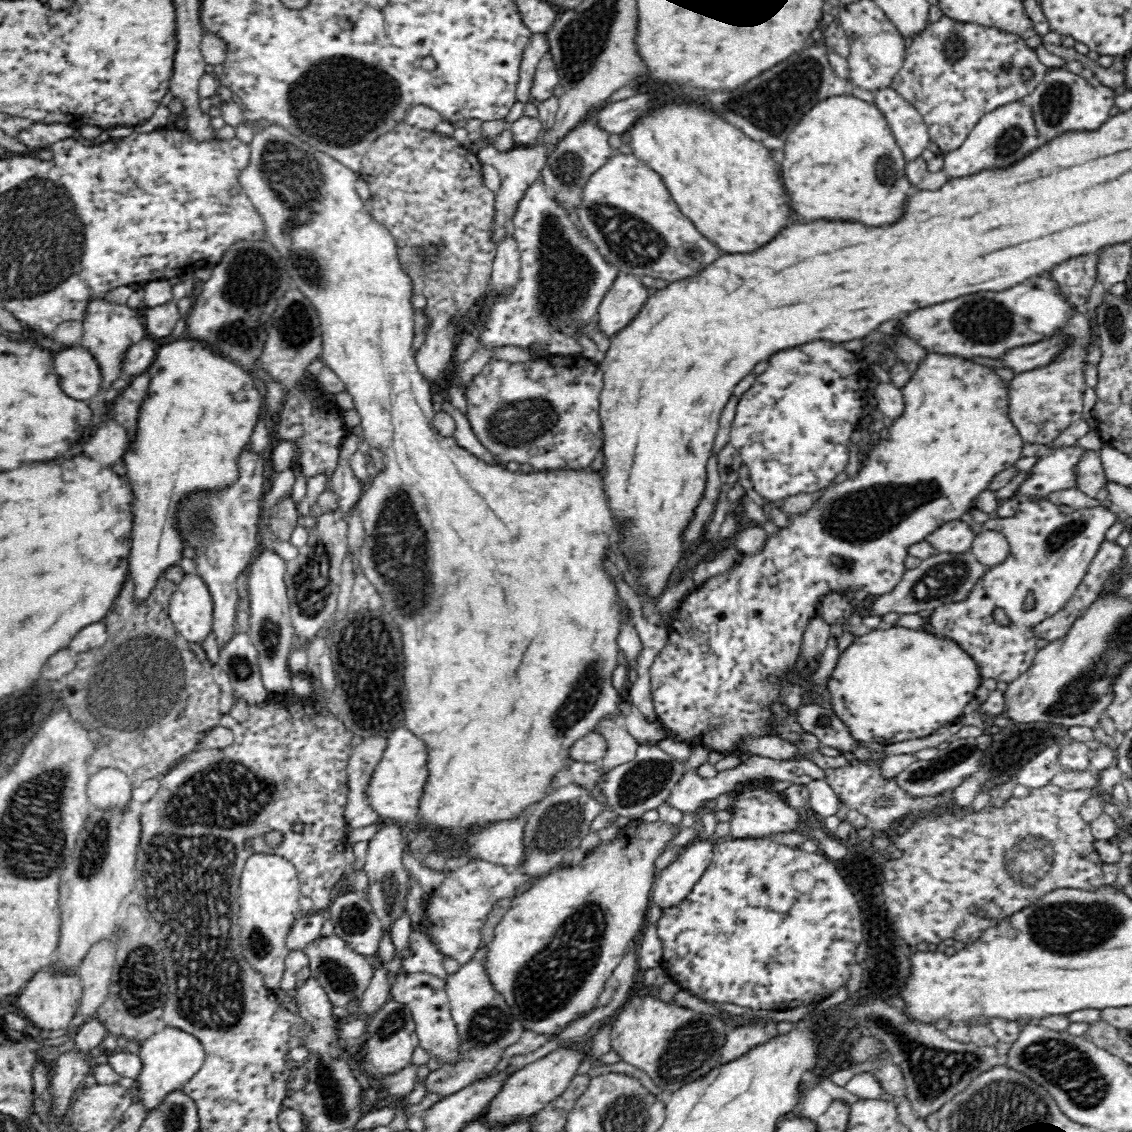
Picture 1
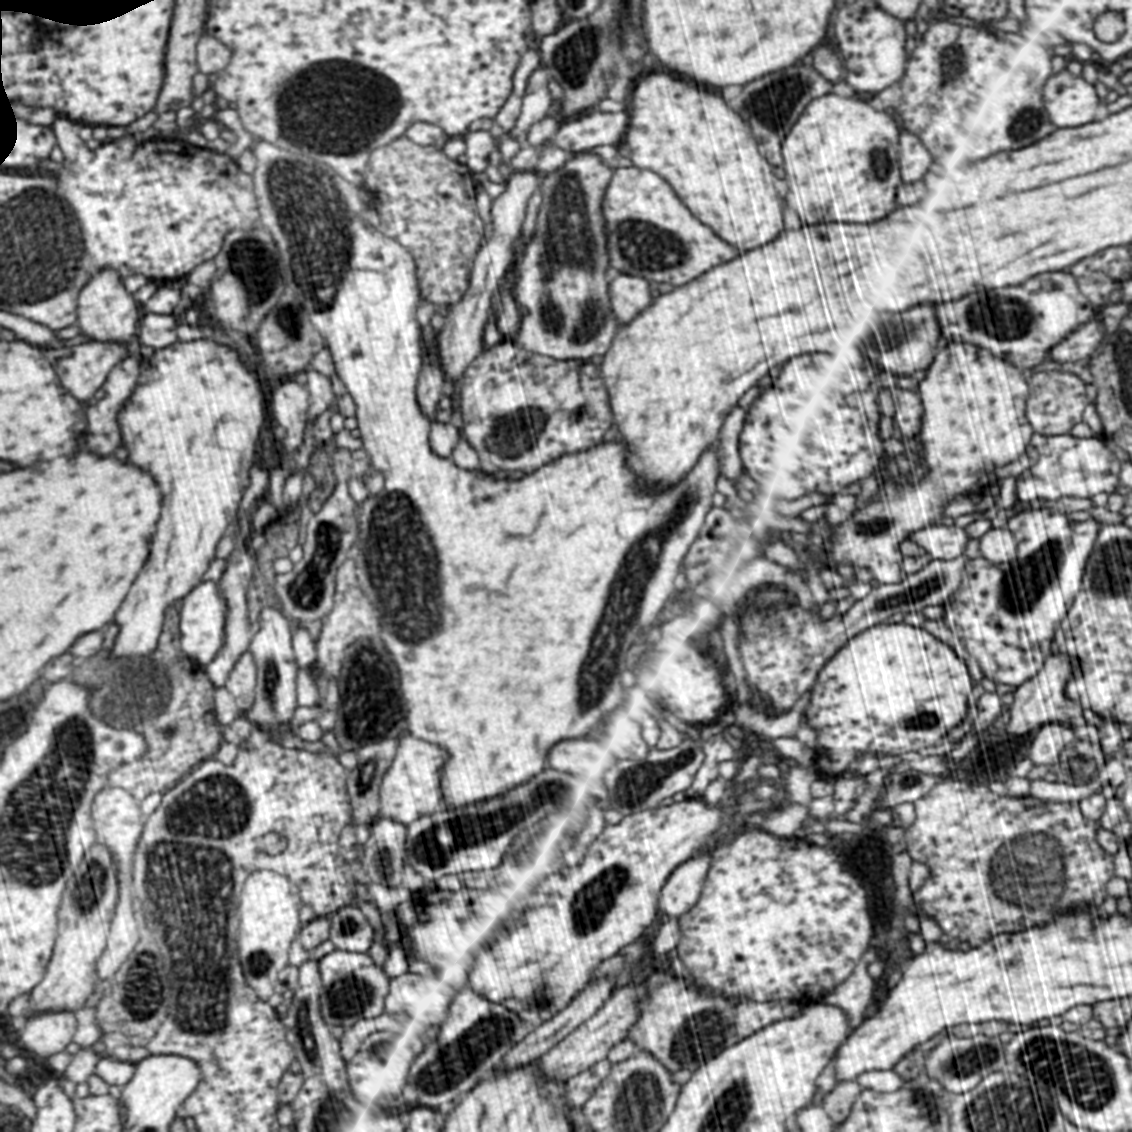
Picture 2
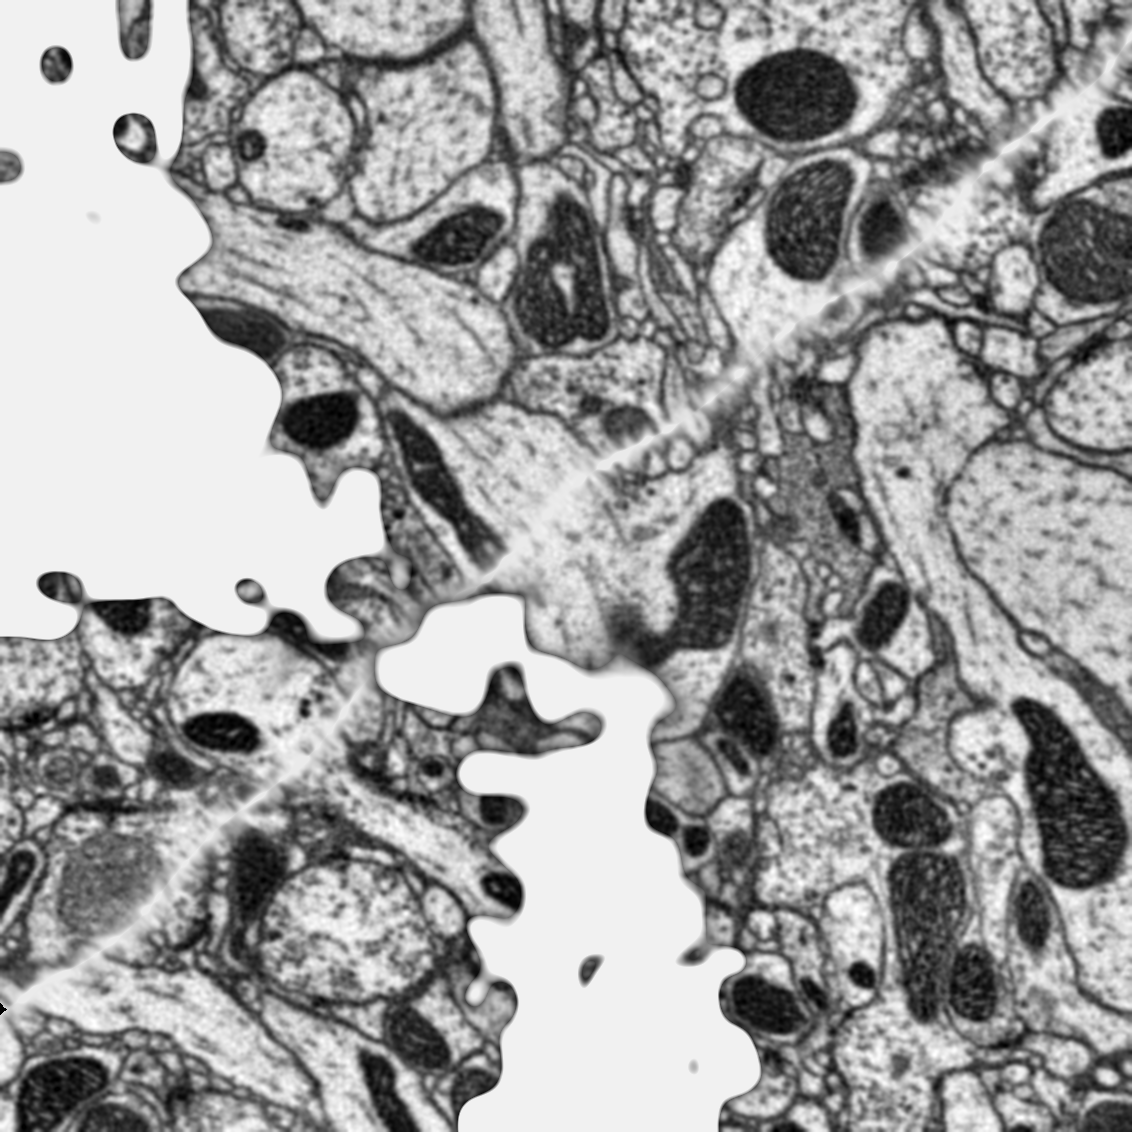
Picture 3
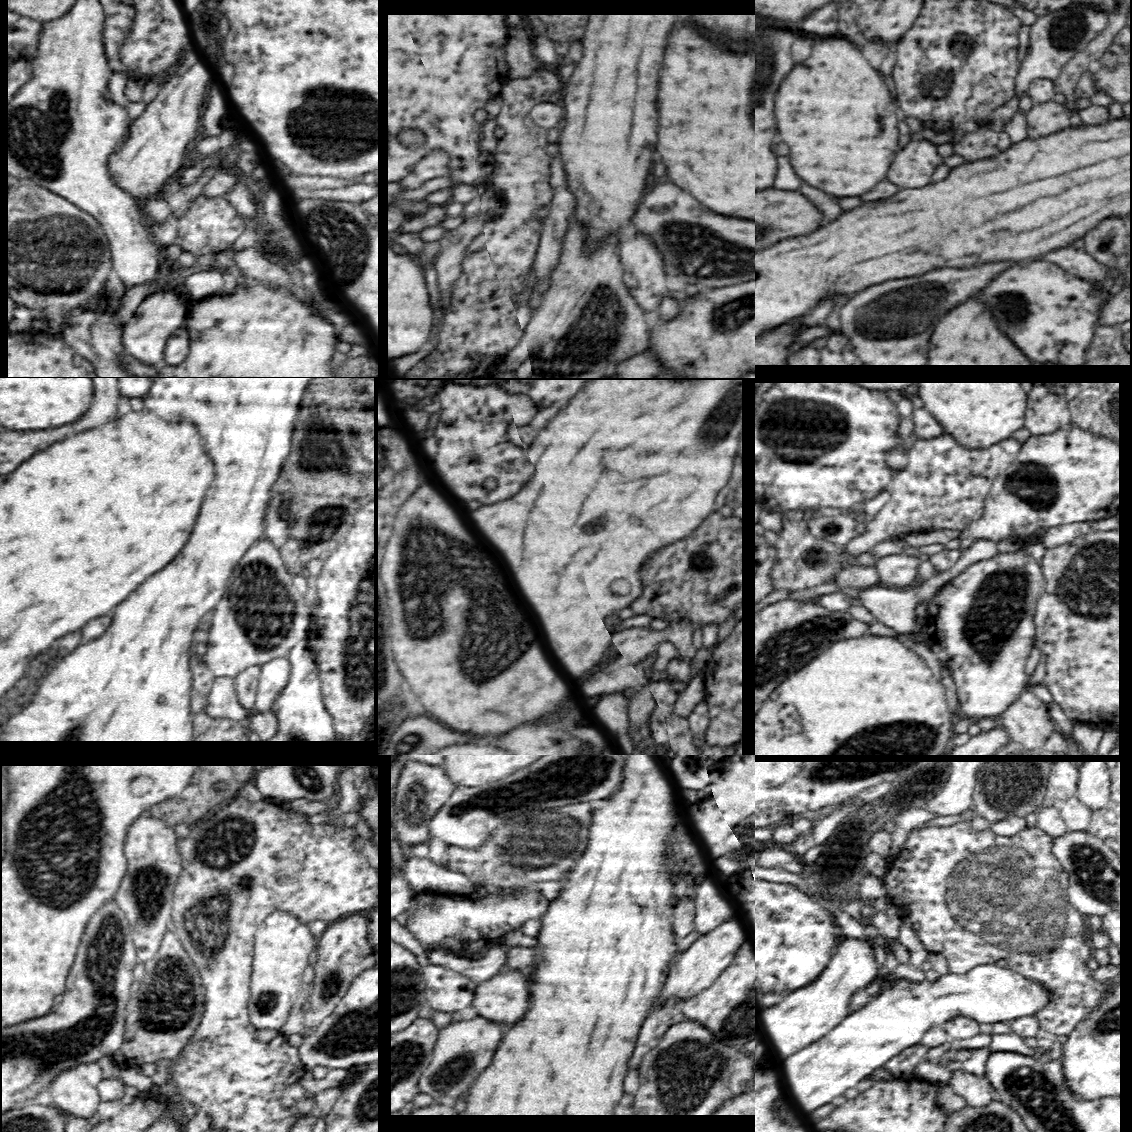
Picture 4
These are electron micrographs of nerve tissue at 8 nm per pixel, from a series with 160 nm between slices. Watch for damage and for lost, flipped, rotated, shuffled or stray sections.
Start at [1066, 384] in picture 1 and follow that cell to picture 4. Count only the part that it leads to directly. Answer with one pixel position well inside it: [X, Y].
[1047, 411]

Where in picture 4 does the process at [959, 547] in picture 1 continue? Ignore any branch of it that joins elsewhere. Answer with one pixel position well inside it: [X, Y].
[900, 572]

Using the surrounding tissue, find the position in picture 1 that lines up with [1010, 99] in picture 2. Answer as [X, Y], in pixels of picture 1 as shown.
[1008, 106]

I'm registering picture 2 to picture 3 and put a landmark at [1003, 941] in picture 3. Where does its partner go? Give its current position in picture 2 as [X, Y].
[117, 941]

